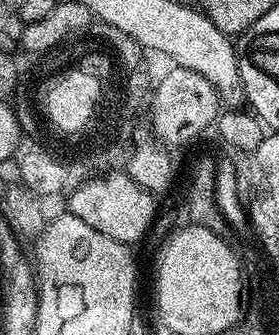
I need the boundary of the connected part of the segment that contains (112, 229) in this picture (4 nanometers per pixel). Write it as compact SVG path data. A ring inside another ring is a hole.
M106 172L88 178L68 191L68 213L74 214L83 224L91 224L95 232L103 232L103 236L111 236L111 240L119 240L126 244L134 244L141 237L150 233L154 223L154 195L148 194L135 180L131 180L128 172Z

